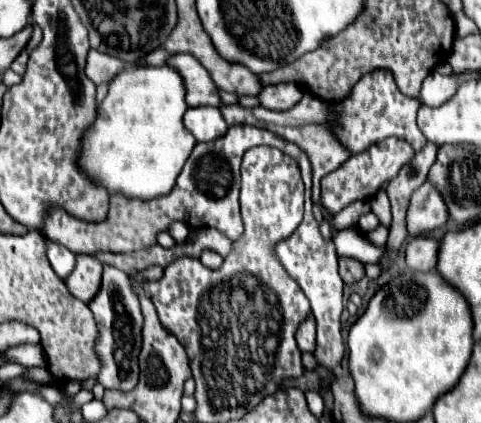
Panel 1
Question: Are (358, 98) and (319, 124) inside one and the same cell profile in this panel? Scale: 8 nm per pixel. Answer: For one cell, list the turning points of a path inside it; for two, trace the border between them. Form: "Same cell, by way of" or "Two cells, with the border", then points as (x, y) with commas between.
Two cells, with the border (327, 103), (328, 112), (332, 115), (331, 127), (333, 128), (334, 136), (352, 154)

